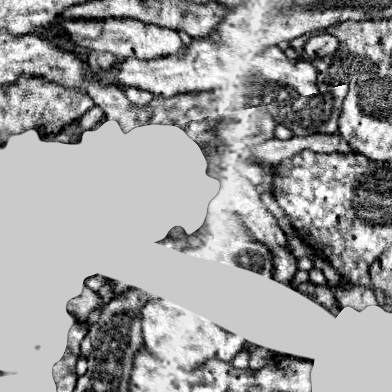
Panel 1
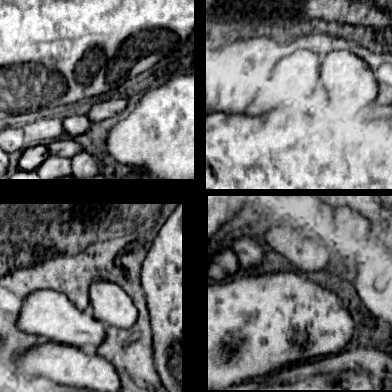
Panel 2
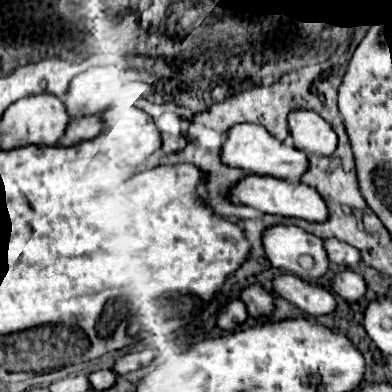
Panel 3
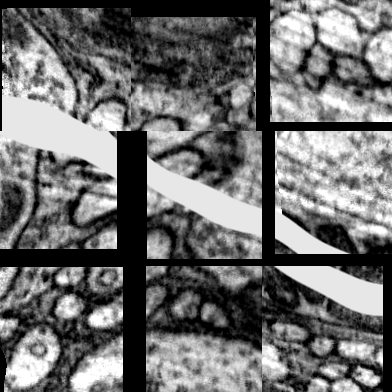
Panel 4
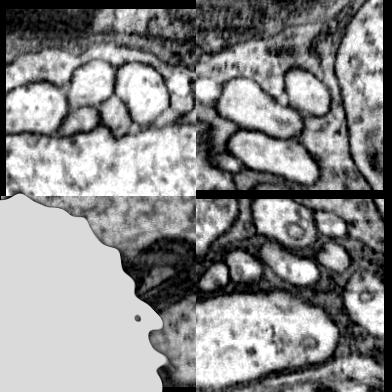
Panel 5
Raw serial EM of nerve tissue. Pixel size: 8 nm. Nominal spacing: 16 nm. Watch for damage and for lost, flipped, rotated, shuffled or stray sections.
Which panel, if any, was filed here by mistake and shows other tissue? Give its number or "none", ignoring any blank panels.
1

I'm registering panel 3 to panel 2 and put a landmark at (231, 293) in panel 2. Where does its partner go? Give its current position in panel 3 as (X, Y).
(241, 342)

